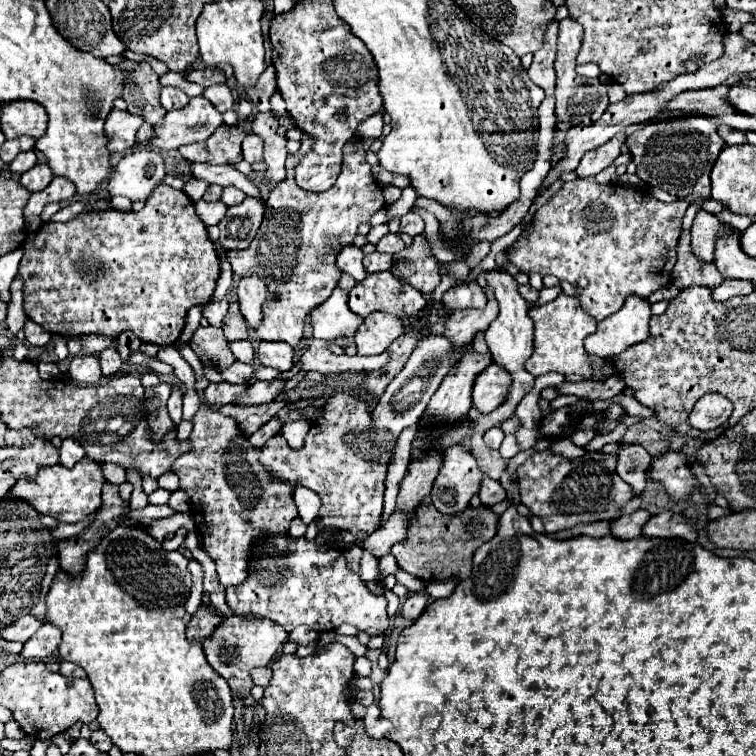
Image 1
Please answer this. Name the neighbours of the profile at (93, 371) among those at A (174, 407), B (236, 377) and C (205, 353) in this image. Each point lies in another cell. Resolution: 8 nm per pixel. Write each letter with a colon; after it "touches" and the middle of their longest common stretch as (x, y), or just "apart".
A: apart
B: apart
C: apart

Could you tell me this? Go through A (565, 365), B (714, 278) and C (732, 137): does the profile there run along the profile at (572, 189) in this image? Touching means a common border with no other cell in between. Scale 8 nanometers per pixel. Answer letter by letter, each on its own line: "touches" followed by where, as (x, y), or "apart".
A: touches (586, 311)
B: touches (676, 258)
C: apart

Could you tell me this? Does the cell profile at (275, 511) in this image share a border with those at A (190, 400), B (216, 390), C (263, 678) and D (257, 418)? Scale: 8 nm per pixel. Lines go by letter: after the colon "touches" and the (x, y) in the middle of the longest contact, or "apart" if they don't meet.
A: touches (196, 412)
B: touches (209, 407)
C: apart
D: touches (234, 421)

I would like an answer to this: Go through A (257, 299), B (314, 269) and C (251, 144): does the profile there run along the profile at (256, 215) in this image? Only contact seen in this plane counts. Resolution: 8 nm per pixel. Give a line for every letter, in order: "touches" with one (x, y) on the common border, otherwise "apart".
A: apart
B: touches (254, 236)
C: apart

